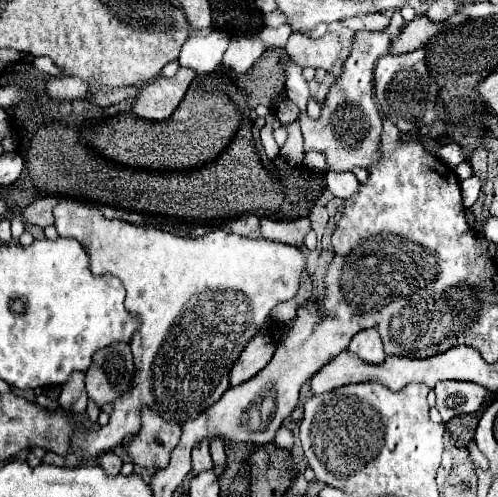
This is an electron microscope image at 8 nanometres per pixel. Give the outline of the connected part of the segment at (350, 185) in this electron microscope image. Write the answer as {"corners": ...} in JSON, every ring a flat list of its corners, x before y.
{"corners":[[326,171,326,187,334,197,346,199,358,189,358,179,350,171]]}

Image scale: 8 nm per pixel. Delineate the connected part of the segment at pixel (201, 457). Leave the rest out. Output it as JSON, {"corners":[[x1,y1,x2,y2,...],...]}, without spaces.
{"corners":[[204,439,204,441,200,441,200,443,194,445,194,451,192,451,192,473,194,475,198,475,200,471,206,471,206,469,214,467,208,445,210,445,208,439]]}

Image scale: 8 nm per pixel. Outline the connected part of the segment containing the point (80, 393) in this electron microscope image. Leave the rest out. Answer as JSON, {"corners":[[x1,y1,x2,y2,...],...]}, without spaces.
{"corners":[[84,373,70,375,70,379,62,385,62,393,60,393,58,403,62,409,66,409,70,413,84,413,86,411,88,395,86,395,86,387,84,387]]}

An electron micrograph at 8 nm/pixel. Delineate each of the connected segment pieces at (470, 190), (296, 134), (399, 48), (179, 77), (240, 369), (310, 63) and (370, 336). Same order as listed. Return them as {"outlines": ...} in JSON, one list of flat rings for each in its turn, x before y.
{"outlines":[[[474,173,474,175,468,177,466,181,462,181,460,187,462,187,462,205,464,205,466,209,470,209,470,207,476,203,478,195,480,195,480,189,482,189,482,177]],[[298,119,288,123,288,125,282,125,286,131,288,131,288,141,286,145,280,149,280,155,290,163,290,165,298,165,302,163,302,133,300,133,300,123]],[[424,15,416,17,416,19,412,19,410,23,406,23,402,27,402,33,392,43,390,53,408,53,408,51,420,49,428,43,430,37,440,33,444,27,448,27,448,23,434,23]],[[180,67,172,79,158,77,154,81,150,81,136,95,134,113,138,117,152,119,152,121,168,119,172,115,172,111,178,107,178,103,182,101,184,93,194,77,196,77,196,73,192,69]],[[258,333,254,339,244,347,242,355,234,363,230,371,230,385,240,385,254,377,262,367,270,363,274,355,274,343,270,343,270,335]],[[292,33,284,49,290,55,290,59,302,67,332,69,336,61,334,57,338,57,340,53,340,41,332,33,326,33,320,39,310,39,302,33]],[[366,329,366,331,358,331,358,335,354,335,354,339,350,341,350,347,348,347,354,355,358,355,360,359,364,359,366,363,382,363,386,359,384,355,384,349,382,349,382,339,378,335,378,331,372,329]]]}

